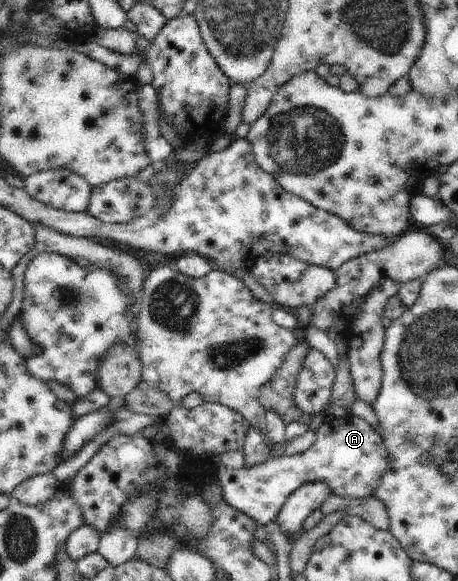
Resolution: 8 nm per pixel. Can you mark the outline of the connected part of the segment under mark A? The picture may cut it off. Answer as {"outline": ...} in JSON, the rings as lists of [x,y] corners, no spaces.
{"outline":[[[347,413],[341,418],[326,417],[323,425],[315,433],[315,442],[308,451],[296,456],[284,455],[280,459],[270,457],[263,464],[256,464],[251,468],[243,467],[234,470],[220,465],[217,467],[217,481],[222,489],[223,498],[229,506],[235,507],[256,520],[258,525],[264,526],[274,521],[286,500],[305,483],[324,482],[332,494],[343,498],[369,498],[376,488],[380,487],[381,479],[391,466],[390,463],[391,461],[386,457],[382,436],[365,419]]]}

